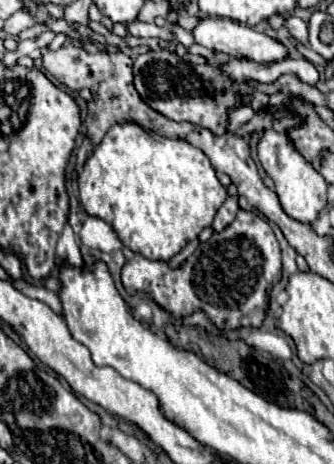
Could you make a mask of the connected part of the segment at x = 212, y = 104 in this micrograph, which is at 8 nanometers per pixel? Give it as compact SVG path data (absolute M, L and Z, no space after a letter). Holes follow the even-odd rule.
M149 51L145 55L139 55L133 63L133 77L135 77L135 89L141 95L141 99L153 107L157 113L165 115L167 119L173 121L189 121L193 125L205 127L209 131L213 131L213 135L225 135L227 133L227 125L229 125L229 111L231 109L239 109L243 105L251 105L253 111L263 111L269 103L267 93L261 93L257 87L249 85L245 79L235 81L231 79L223 69L215 67L215 65L191 65L185 63L181 57L177 57L173 51ZM251 95L251 103L245 103L241 97Z

